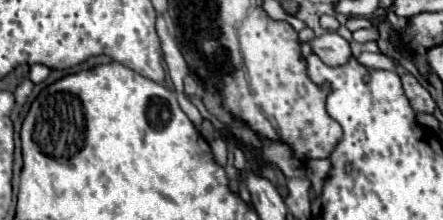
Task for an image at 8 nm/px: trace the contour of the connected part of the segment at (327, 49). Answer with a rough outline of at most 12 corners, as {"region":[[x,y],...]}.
{"region":[[336,32],[310,44],[328,66],[344,66],[352,58],[350,44]]}

